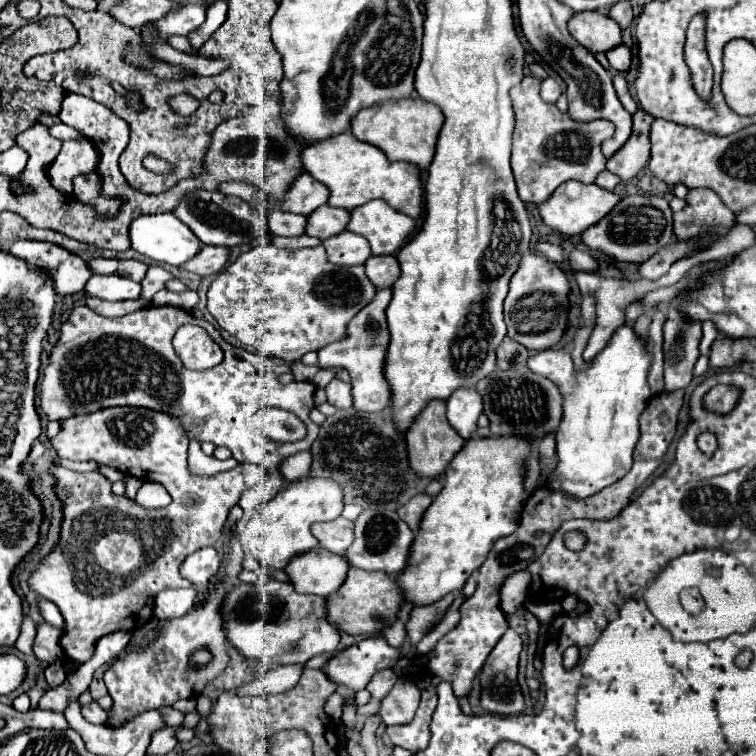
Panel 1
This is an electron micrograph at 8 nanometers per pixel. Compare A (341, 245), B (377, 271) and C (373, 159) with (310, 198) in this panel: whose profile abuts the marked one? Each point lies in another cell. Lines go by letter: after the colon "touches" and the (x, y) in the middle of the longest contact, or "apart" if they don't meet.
A: apart
B: apart
C: touches (320, 182)

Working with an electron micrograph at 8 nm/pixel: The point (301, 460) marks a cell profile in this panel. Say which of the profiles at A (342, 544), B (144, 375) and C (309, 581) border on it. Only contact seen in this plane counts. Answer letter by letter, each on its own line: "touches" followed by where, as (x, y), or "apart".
A: apart
B: touches (285, 458)
C: apart

